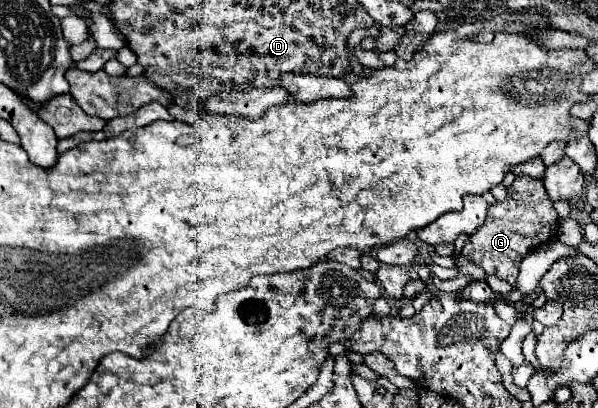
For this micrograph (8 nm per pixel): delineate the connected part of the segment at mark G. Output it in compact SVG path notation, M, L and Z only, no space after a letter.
M516 177L514 183L508 187L506 201L496 201L488 207L486 223L482 223L482 227L478 227L478 231L474 231L474 235L470 235L464 245L464 257L486 269L488 275L506 279L514 287L522 257L556 237L556 227L558 215L544 191L542 181L530 177Z

